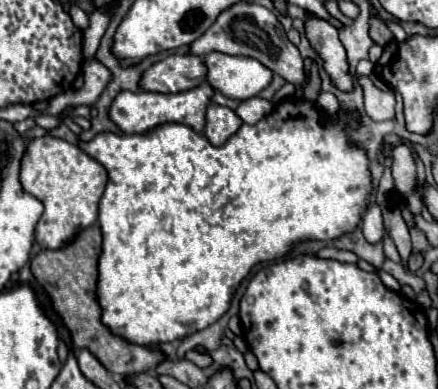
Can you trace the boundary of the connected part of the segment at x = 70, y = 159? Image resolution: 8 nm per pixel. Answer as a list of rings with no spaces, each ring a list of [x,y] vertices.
[[[41,136],[31,140],[23,152],[21,184],[45,206],[35,228],[35,240],[41,248],[55,250],[67,246],[79,230],[97,220],[97,204],[107,184],[107,170],[79,146],[63,138]]]

